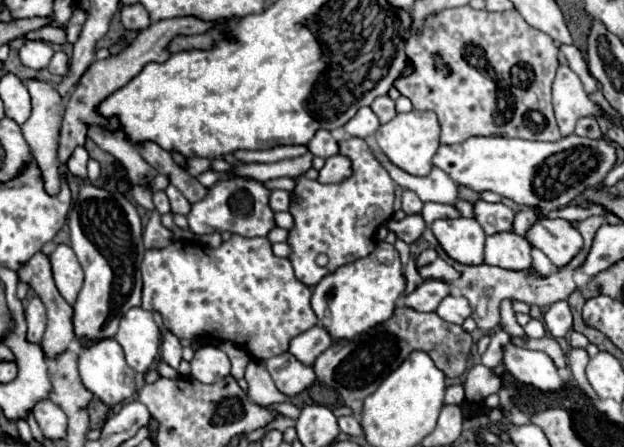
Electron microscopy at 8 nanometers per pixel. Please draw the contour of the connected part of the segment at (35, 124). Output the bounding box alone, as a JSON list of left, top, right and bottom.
[21,80,63,194]

